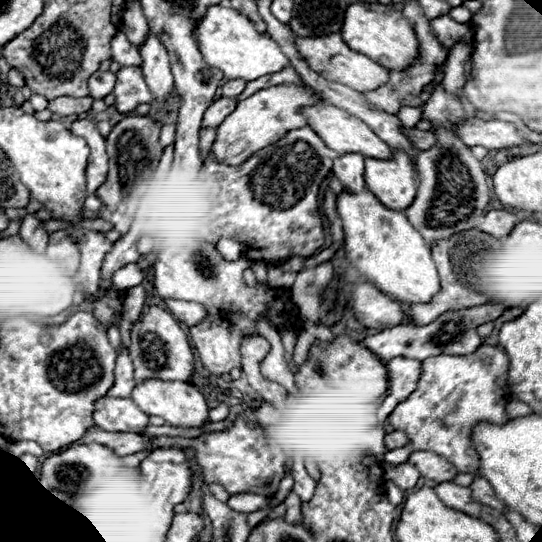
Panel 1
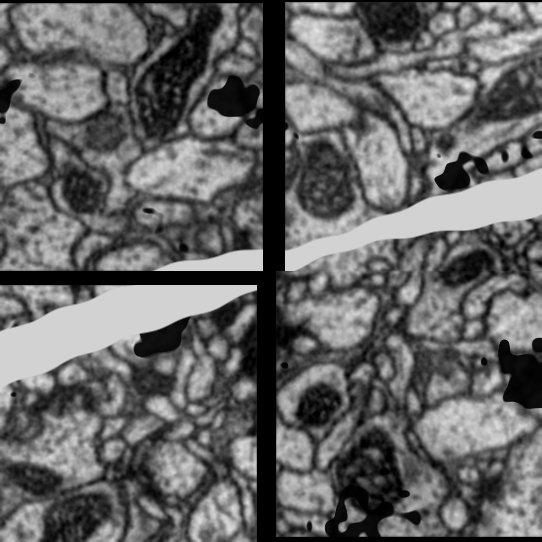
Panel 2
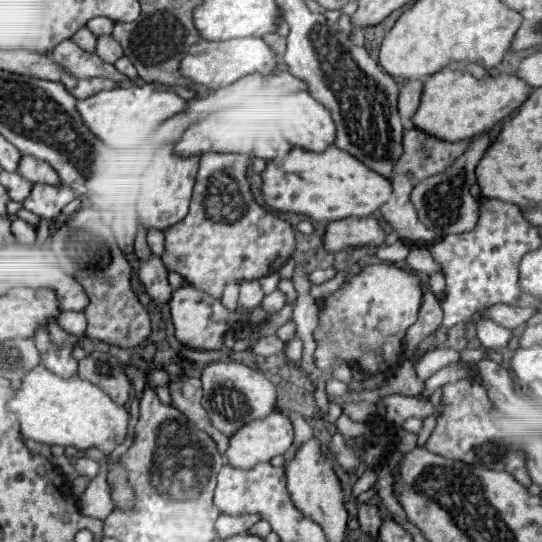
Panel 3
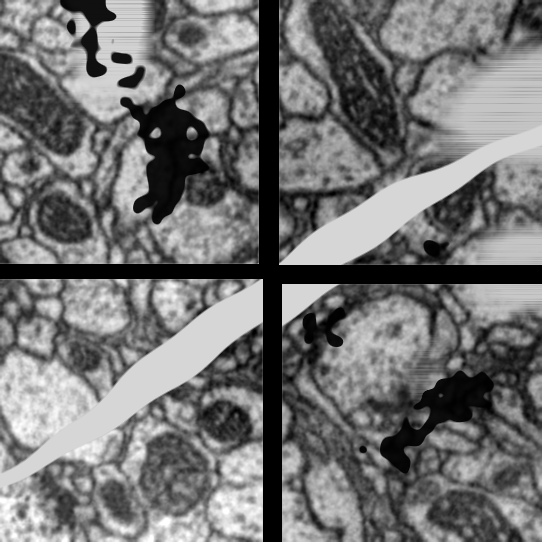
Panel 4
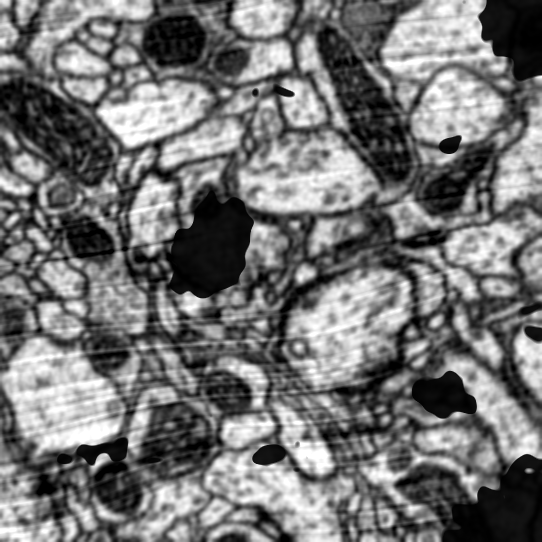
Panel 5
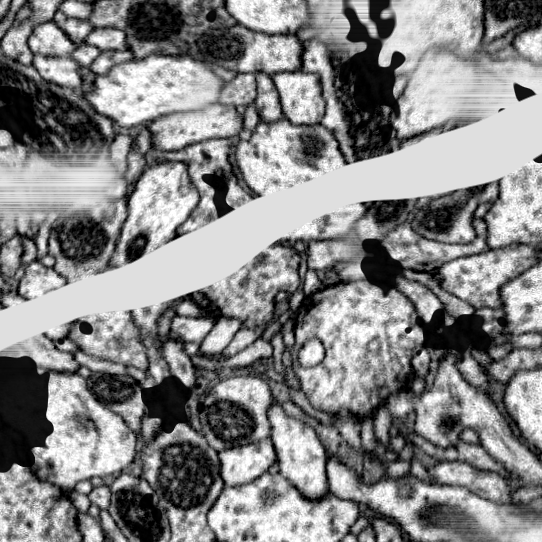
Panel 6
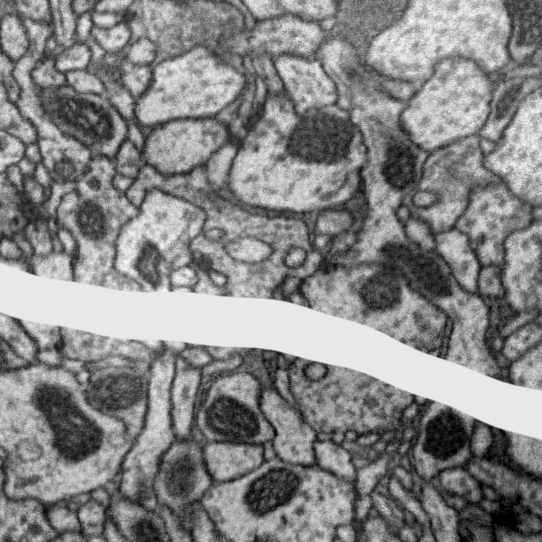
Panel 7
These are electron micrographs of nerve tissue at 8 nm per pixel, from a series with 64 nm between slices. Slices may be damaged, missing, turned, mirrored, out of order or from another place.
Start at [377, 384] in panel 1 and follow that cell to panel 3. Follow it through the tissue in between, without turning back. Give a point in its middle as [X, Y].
[365, 322]

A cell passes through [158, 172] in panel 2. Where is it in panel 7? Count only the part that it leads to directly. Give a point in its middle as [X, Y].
[312, 162]

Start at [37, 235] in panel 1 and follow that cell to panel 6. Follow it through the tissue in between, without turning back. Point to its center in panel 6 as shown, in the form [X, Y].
[44, 354]

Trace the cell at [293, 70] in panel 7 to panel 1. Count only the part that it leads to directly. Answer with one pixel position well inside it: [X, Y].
[394, 185]

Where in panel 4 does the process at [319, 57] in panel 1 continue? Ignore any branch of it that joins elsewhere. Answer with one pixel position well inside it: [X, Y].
[200, 39]

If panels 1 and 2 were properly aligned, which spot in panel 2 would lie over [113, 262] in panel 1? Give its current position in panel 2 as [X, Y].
[402, 358]

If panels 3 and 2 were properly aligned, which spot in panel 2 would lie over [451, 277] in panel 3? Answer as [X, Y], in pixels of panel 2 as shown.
[74, 257]

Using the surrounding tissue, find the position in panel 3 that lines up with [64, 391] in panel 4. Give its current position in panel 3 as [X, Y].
[81, 399]

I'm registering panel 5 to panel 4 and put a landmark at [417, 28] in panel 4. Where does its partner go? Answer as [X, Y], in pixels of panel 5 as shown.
[419, 45]

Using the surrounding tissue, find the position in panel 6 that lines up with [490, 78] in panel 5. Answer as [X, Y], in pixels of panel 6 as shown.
[468, 47]

